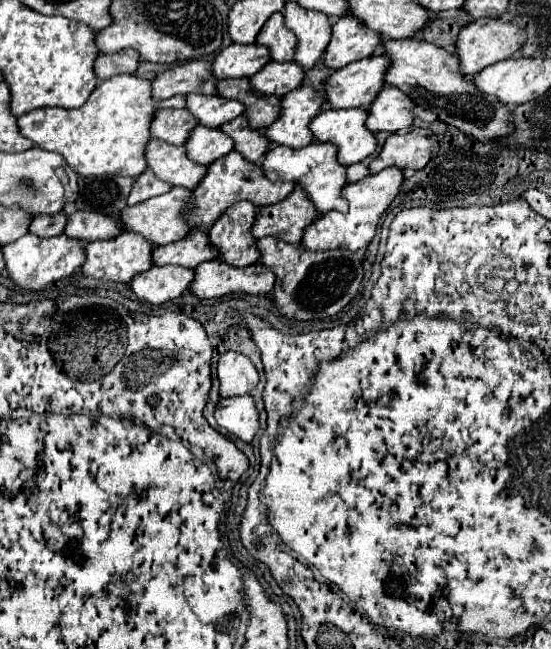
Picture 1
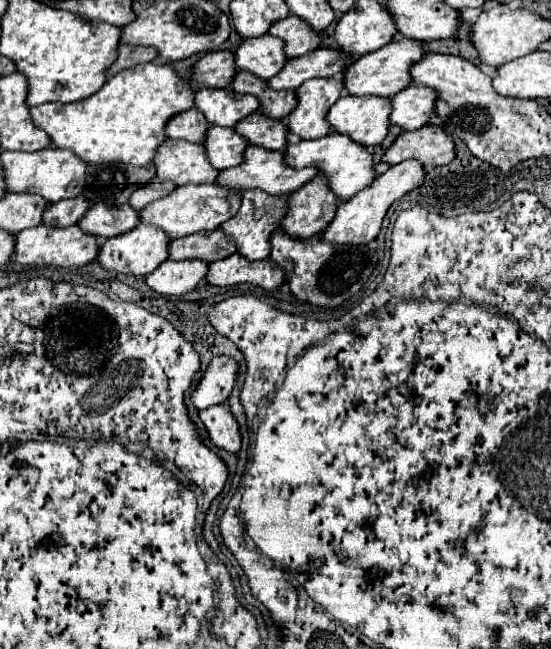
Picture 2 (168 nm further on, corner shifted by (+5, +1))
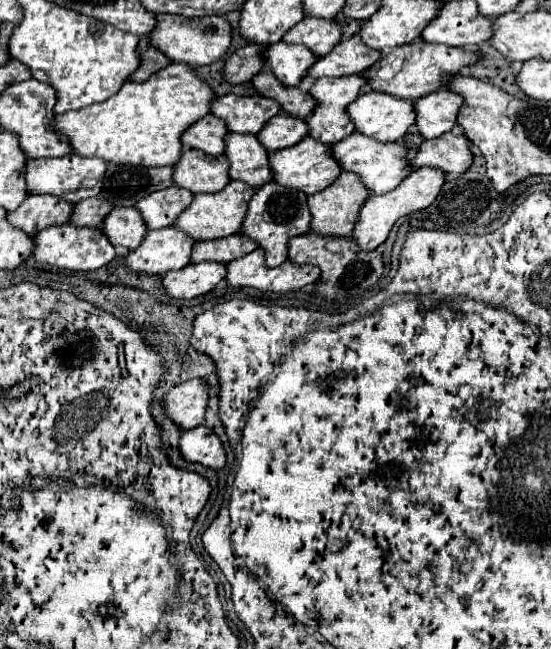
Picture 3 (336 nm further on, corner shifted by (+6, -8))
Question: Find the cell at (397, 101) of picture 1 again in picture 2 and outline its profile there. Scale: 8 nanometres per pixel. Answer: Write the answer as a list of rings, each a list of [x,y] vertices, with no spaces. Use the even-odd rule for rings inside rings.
[[[410,85],[408,89],[396,93],[392,97],[392,123],[394,125],[400,125],[402,129],[406,131],[414,131],[414,129],[420,129],[424,125],[430,123],[430,117],[436,113],[436,93],[434,89],[426,87],[426,85]]]

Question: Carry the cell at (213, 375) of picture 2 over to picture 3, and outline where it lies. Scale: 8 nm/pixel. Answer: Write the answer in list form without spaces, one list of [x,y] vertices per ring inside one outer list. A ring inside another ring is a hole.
[[[195,378],[175,386],[165,394],[165,412],[181,428],[189,430],[205,422],[205,412],[209,404],[209,384],[205,378]]]

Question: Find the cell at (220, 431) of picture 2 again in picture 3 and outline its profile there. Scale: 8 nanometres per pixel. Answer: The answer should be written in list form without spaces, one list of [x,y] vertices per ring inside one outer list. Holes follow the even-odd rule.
[[[197,426],[185,430],[179,442],[179,450],[189,462],[199,462],[203,466],[211,466],[215,470],[227,464],[227,454],[221,438],[207,426]]]

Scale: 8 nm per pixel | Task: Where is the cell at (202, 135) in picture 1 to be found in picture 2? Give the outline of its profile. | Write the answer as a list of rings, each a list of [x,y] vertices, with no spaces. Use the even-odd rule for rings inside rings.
[[[216,125],[208,129],[204,147],[210,157],[210,163],[216,169],[230,169],[242,163],[242,153],[246,151],[248,141],[242,139],[242,135],[238,135],[234,129]]]

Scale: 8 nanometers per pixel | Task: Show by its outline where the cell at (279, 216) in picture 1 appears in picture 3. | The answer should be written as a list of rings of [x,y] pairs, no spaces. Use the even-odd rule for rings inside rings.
[[[341,172],[339,178],[331,186],[327,186],[325,190],[313,196],[307,196],[307,204],[311,212],[309,232],[319,234],[319,236],[347,236],[353,230],[353,224],[359,214],[359,206],[365,202],[365,198],[367,198],[365,186],[357,182],[357,176],[349,172]]]

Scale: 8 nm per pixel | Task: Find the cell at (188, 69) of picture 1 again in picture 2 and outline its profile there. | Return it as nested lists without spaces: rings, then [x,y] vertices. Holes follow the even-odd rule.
[[[212,51],[206,53],[196,65],[192,73],[192,89],[198,89],[200,85],[212,87],[212,89],[224,89],[232,83],[234,73],[234,51]]]

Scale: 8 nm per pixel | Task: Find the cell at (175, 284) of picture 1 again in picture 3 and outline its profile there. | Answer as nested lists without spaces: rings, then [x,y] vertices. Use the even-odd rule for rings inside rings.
[[[201,262],[201,264],[187,264],[181,270],[167,272],[161,280],[167,296],[179,298],[197,298],[207,294],[219,280],[223,280],[227,268],[219,262]]]

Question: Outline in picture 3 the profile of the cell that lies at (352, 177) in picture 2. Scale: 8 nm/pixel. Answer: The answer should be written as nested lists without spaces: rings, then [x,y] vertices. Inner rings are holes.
[[[353,132],[349,138],[343,138],[341,142],[333,144],[331,154],[339,162],[341,170],[347,170],[347,172],[353,172],[359,176],[363,186],[369,190],[369,196],[379,196],[379,194],[385,194],[389,190],[397,188],[399,182],[409,174],[409,172],[405,172],[407,148],[397,142],[389,142],[389,144],[373,142],[373,138],[365,138],[357,132]]]

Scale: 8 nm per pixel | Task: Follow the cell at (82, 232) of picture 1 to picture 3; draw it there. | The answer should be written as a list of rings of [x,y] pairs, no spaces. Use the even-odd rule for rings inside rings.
[[[113,208],[105,218],[103,234],[113,242],[115,248],[135,250],[145,236],[145,222],[137,208]]]

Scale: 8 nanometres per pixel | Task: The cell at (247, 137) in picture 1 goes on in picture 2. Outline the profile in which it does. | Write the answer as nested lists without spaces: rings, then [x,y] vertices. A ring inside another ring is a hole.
[[[256,111],[250,117],[242,119],[234,129],[238,129],[238,133],[246,137],[252,145],[262,145],[266,149],[286,147],[286,123],[282,119],[272,119],[262,111]]]

